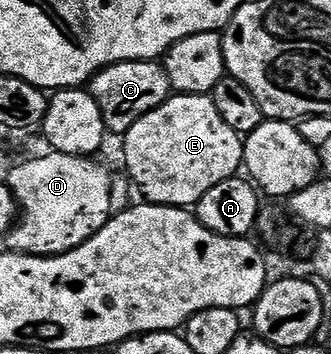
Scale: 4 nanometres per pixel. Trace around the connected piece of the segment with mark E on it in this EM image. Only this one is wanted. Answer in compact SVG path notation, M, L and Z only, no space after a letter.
M173 94L166 103L158 106L158 110L150 110L146 118L138 118L130 130L123 133L124 164L132 175L134 183L140 187L145 201L150 204L161 204L167 208L191 209L206 194L206 190L214 190L218 182L226 182L241 171L244 163L244 141L241 133L230 130L218 114L218 106L214 106L211 95L181 96Z

